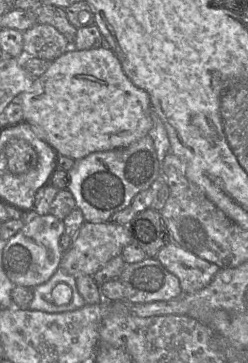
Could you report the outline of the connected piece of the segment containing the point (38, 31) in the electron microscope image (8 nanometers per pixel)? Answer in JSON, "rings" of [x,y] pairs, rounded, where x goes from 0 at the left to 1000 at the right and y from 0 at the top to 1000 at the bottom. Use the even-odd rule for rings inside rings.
{"rings":[[[141,66],[93,88],[101,154],[214,168],[282,132],[254,94],[202,66]]]}

